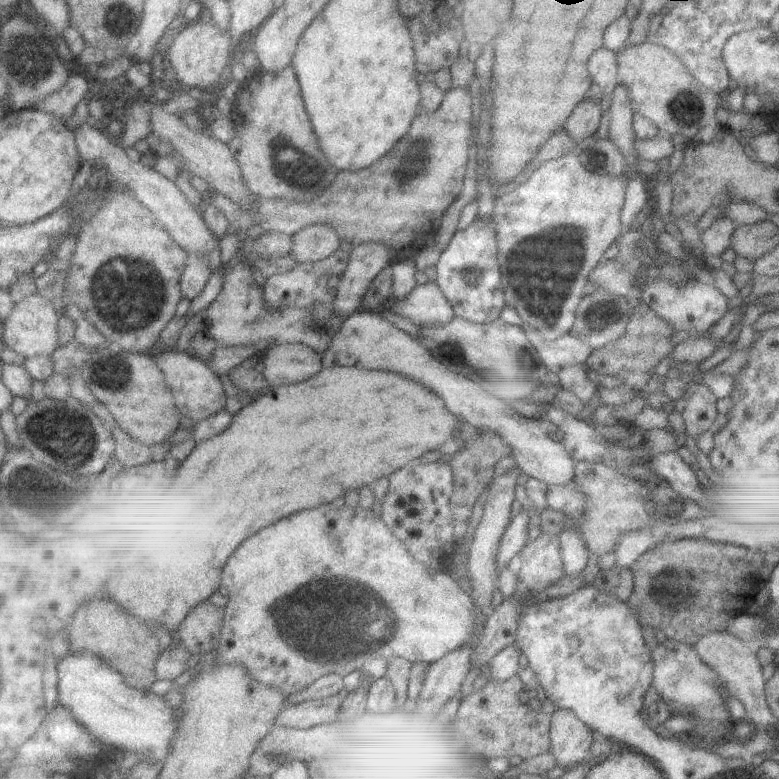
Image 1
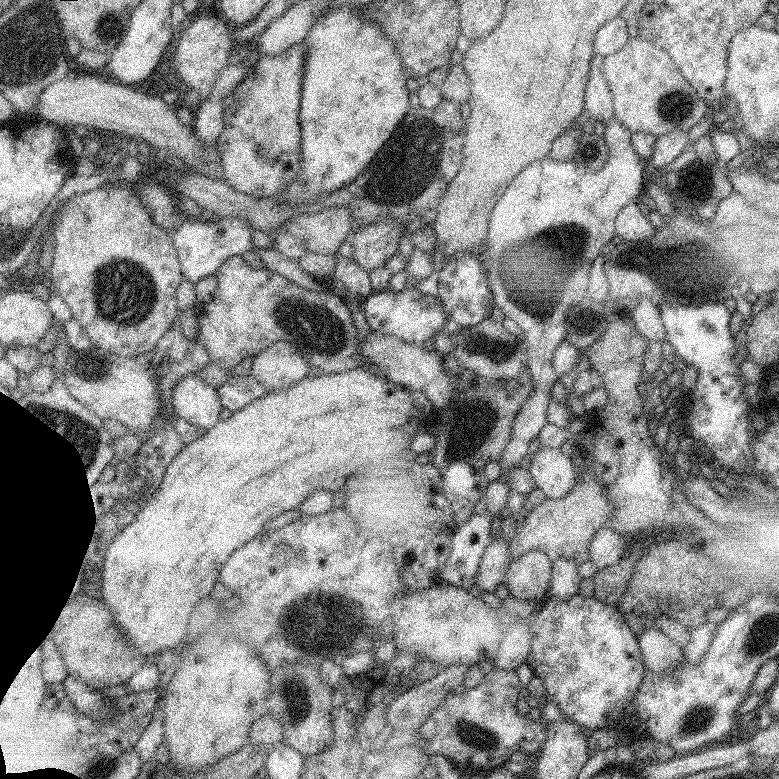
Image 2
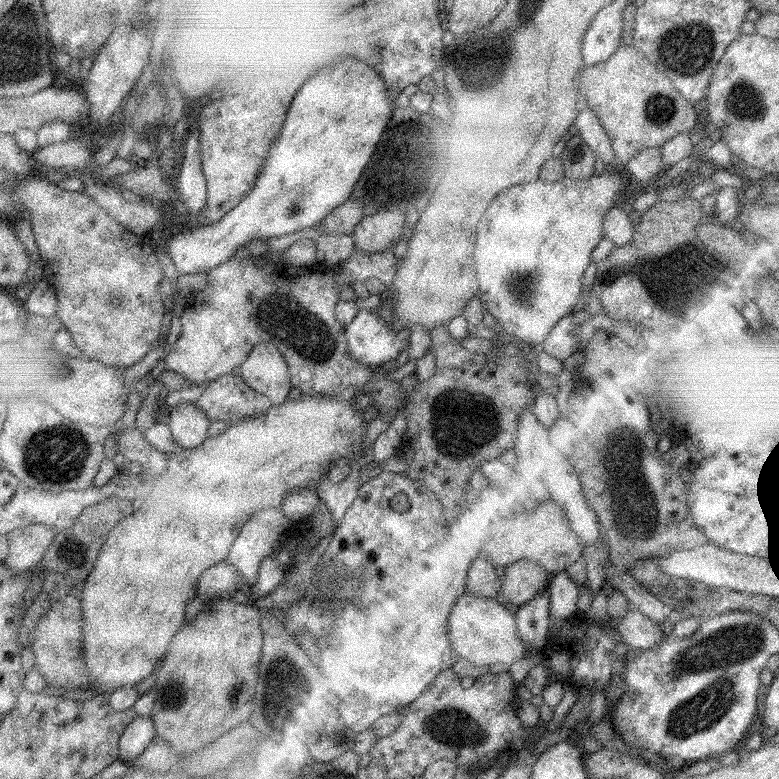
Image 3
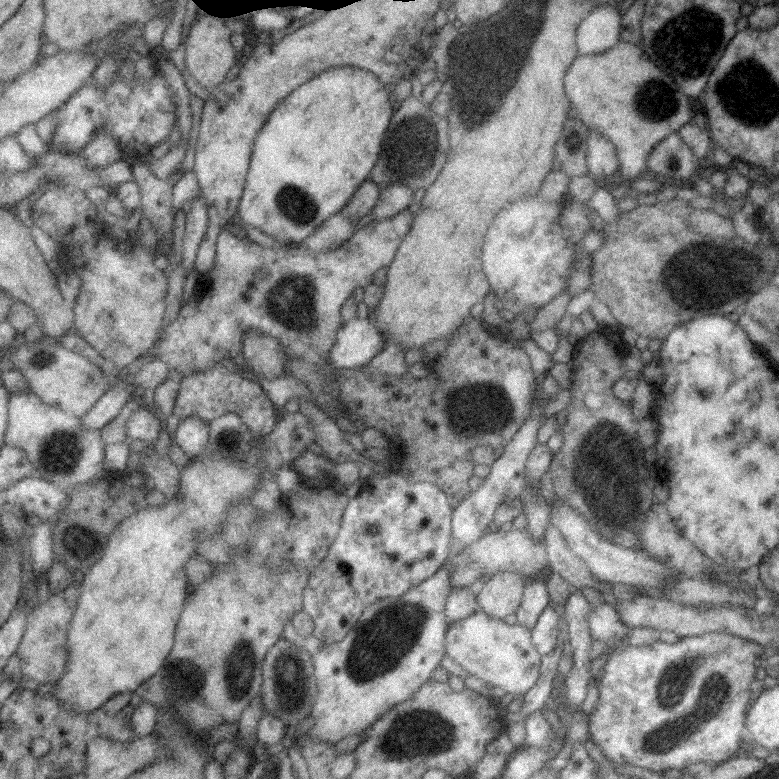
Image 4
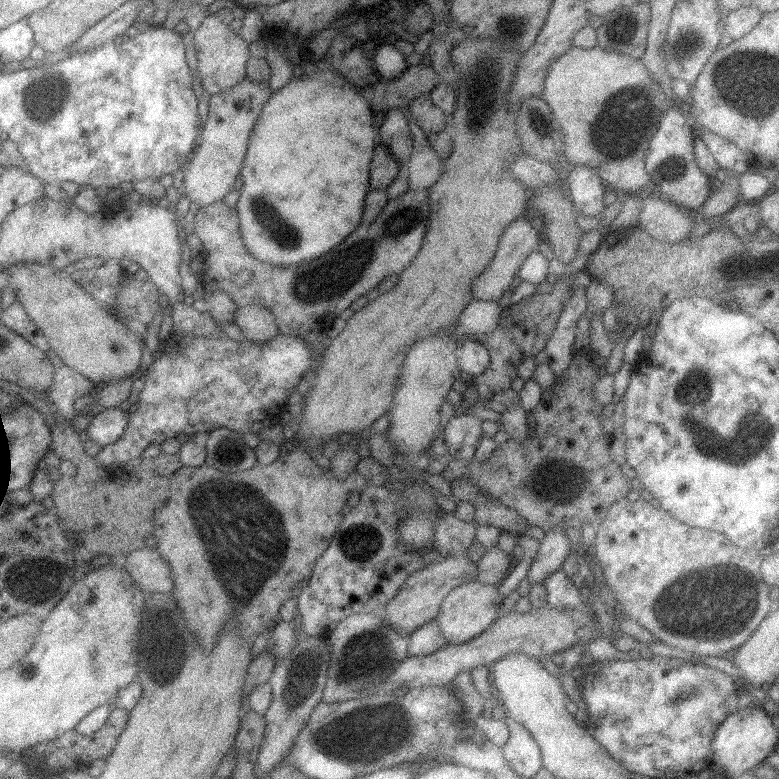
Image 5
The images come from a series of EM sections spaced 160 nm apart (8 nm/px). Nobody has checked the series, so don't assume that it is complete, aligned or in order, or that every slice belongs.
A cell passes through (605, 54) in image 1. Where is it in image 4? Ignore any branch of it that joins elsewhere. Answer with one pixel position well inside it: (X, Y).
(601, 160)

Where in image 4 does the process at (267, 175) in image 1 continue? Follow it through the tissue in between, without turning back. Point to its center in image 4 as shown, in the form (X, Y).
(388, 31)

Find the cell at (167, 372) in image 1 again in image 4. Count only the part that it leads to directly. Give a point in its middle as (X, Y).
(192, 435)

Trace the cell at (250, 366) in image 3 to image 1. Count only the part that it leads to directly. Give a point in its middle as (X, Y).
(284, 364)

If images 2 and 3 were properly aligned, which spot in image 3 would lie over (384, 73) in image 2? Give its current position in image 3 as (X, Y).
(378, 80)

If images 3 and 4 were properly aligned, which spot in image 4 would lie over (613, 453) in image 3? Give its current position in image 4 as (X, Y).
(607, 461)

